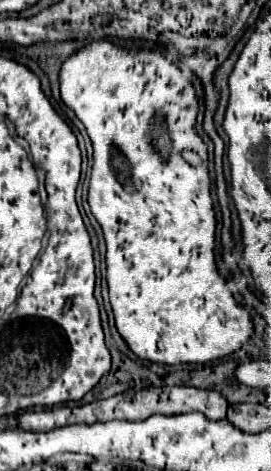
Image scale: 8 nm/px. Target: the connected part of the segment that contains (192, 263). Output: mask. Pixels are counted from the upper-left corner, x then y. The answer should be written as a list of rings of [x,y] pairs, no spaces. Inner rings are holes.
[[[95,40],[79,48],[75,54],[71,54],[59,72],[59,84],[61,84],[61,98],[63,102],[77,114],[77,118],[83,122],[91,142],[93,142],[93,170],[91,170],[91,182],[89,182],[89,204],[95,220],[103,228],[105,244],[107,244],[107,284],[109,284],[109,300],[115,316],[115,326],[121,334],[121,338],[127,342],[133,354],[137,354],[141,360],[149,362],[159,362],[159,364],[207,364],[219,358],[225,358],[237,350],[241,350],[255,332],[251,312],[241,306],[233,292],[227,286],[227,280],[219,274],[217,262],[215,262],[215,210],[213,210],[213,198],[211,198],[211,178],[209,178],[209,166],[207,166],[207,146],[199,132],[195,130],[197,124],[197,114],[199,114],[199,100],[195,86],[191,78],[171,60],[167,60],[163,54],[157,50],[145,50],[145,48],[121,48],[119,44],[111,40]],[[163,110],[169,114],[169,130],[175,136],[175,146],[169,154],[169,160],[161,160],[157,152],[151,146],[149,140],[149,126],[151,126],[151,116]]]

